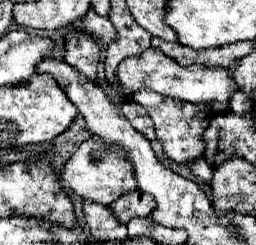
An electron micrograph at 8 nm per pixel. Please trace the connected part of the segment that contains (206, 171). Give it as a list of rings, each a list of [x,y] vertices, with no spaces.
[[[198,157],[198,159],[194,159],[194,161],[188,161],[188,167],[190,167],[190,171],[192,171],[196,177],[200,177],[204,183],[210,183],[210,181],[212,181],[214,169],[206,163],[204,157]]]

